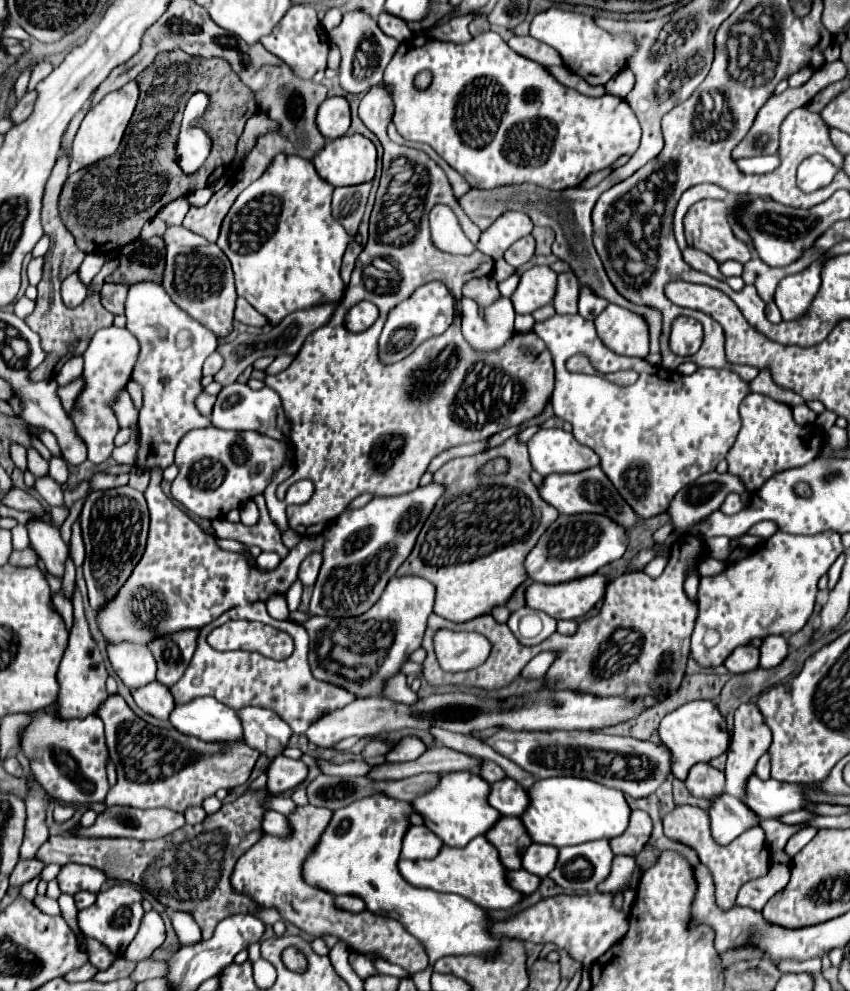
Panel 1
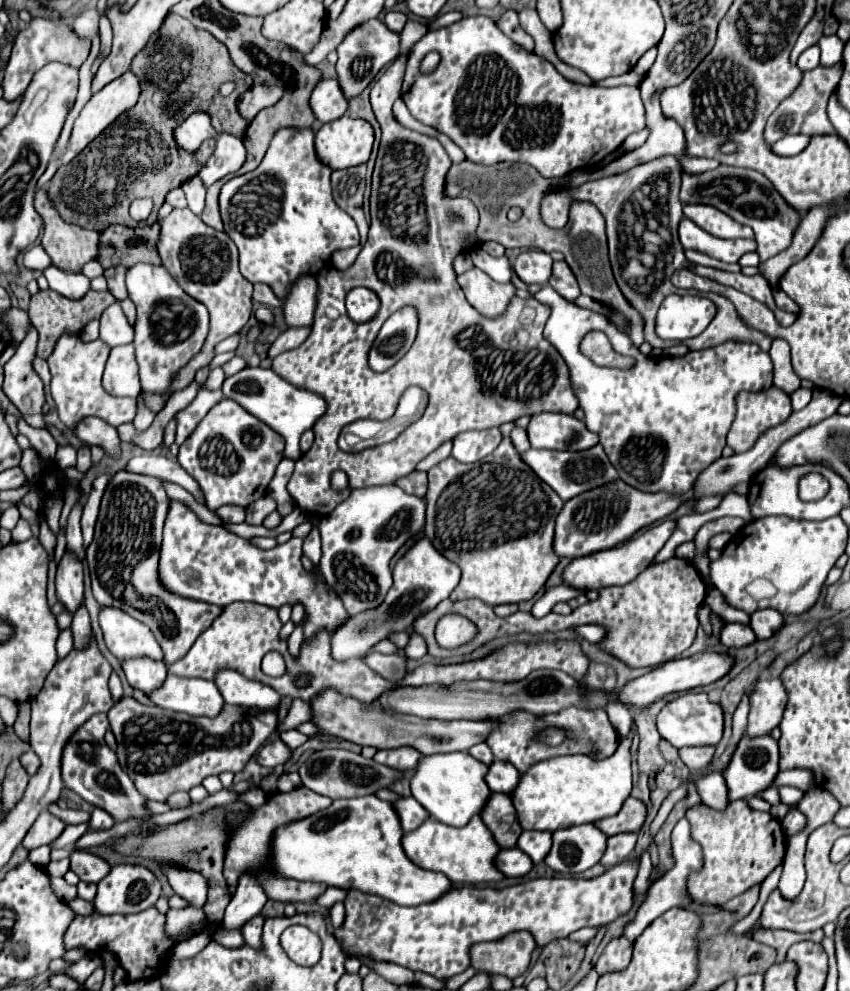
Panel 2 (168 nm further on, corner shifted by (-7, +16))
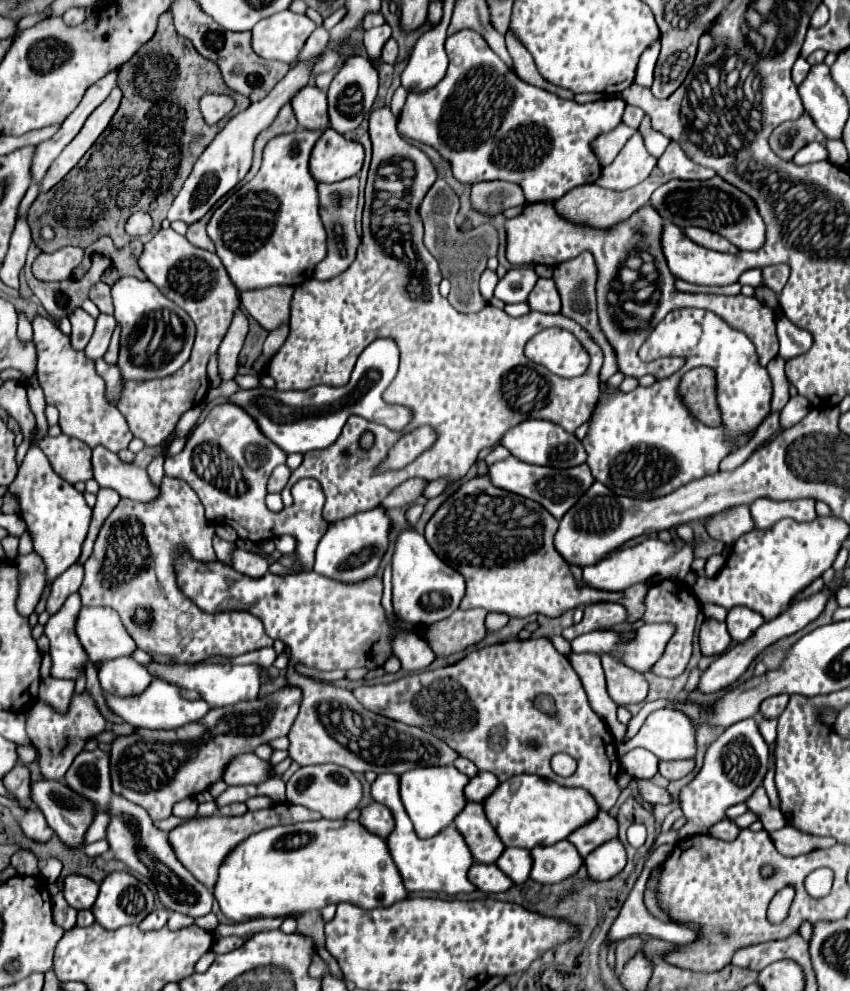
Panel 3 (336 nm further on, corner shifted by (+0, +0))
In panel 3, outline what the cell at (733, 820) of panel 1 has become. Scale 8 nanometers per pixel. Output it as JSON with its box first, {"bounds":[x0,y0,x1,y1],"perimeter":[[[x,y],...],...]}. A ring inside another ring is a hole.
{"bounds":[638,780,670,804],"perimeter":[[[638,780],[638,792],[650,804],[668,804],[668,798],[670,798],[664,788],[652,784],[650,780]]]}

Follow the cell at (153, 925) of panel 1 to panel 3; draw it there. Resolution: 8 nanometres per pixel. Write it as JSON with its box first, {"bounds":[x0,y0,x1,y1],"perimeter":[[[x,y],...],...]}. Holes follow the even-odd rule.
{"bounds":[138,910,168,932],"perimeter":[[[154,910],[150,916],[146,916],[138,928],[142,928],[144,932],[150,932],[150,930],[160,930],[162,926],[166,926],[168,922],[168,912],[166,910]]]}

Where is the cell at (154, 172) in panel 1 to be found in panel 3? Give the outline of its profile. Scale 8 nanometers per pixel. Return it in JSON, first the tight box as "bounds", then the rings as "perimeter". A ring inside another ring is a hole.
{"bounds":[28,12,250,254],"perimeter":[[[164,12],[158,22],[158,30],[154,38],[144,44],[120,70],[118,70],[118,88],[122,90],[122,102],[118,112],[112,116],[112,122],[108,124],[106,132],[94,142],[94,146],[84,154],[84,158],[74,166],[74,170],[64,176],[50,192],[40,192],[34,204],[28,210],[28,224],[32,230],[32,242],[46,254],[56,252],[64,246],[80,246],[86,248],[92,242],[96,242],[100,236],[110,236],[118,248],[126,246],[132,238],[126,234],[124,224],[134,214],[136,210],[146,210],[152,214],[154,228],[148,236],[144,236],[144,242],[148,242],[158,230],[160,222],[166,218],[166,212],[180,192],[184,180],[192,172],[194,162],[198,156],[204,152],[204,148],[214,140],[214,136],[224,128],[224,124],[232,118],[230,114],[222,118],[218,124],[208,126],[200,114],[198,102],[204,94],[228,94],[236,100],[234,114],[242,112],[250,106],[250,100],[234,90],[230,90],[222,76],[218,66],[214,66],[210,60],[202,58],[190,40],[178,36],[174,24],[172,24],[172,14]],[[48,224],[56,230],[56,238],[46,242],[40,238],[40,228]]]}

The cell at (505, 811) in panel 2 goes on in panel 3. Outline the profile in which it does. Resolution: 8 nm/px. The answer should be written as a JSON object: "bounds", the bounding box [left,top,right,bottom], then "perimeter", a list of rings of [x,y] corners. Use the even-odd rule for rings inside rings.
{"bounds":[454,802,504,864],"perimeter":[[[468,802],[466,808],[454,820],[456,830],[464,836],[472,858],[480,864],[492,864],[504,852],[504,844],[490,824],[486,824],[486,816],[482,804]]]}

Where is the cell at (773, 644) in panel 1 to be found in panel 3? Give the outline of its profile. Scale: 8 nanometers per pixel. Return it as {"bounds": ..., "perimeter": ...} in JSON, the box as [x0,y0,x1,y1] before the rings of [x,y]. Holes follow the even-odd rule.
{"bounds":[726,608,764,642],"perimeter":[[[732,608],[728,610],[726,624],[728,624],[728,632],[732,640],[744,642],[764,624],[764,618],[758,616],[758,612],[752,612],[750,608]]]}

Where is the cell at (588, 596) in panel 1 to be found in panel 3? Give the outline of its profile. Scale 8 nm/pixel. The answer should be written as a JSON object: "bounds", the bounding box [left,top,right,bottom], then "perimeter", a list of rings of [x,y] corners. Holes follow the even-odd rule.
{"bounds":[584,538,696,592],"perimeter":[[[646,538],[644,542],[640,542],[636,546],[614,550],[606,558],[602,558],[598,564],[586,566],[584,582],[596,590],[620,592],[620,590],[630,588],[630,584],[646,582],[656,574],[660,574],[662,578],[684,580],[684,576],[690,572],[690,564],[694,560],[694,548],[696,548],[696,542],[684,542],[684,540],[662,542],[658,538]]]}

